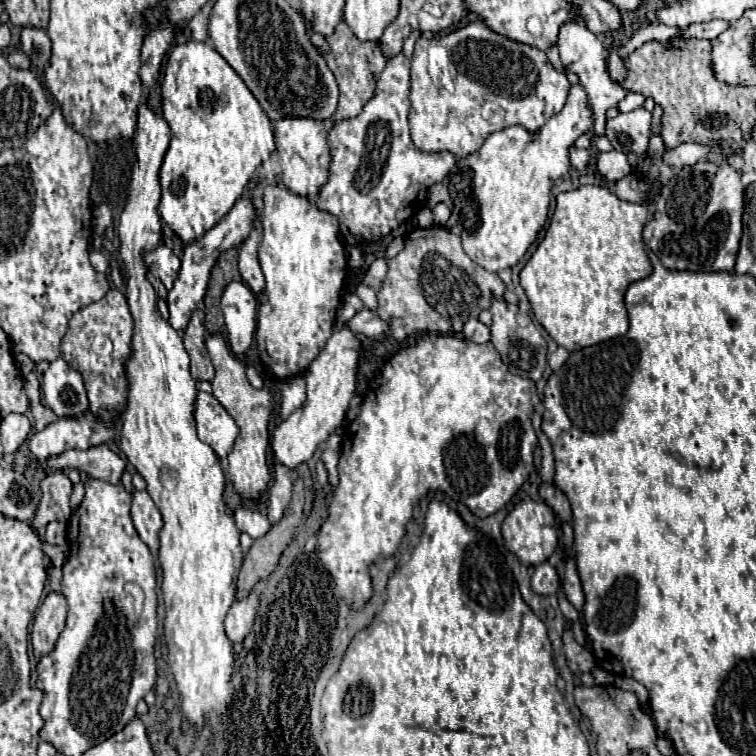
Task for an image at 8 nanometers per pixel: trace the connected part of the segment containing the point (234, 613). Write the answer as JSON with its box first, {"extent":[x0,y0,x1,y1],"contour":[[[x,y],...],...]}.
{"extent":[225,586,259,642],"contour":[[[255,586],[247,598],[233,602],[233,606],[225,618],[225,632],[231,642],[243,640],[249,634],[249,630],[253,628],[257,606],[259,606],[257,590],[259,590],[259,586]]]}

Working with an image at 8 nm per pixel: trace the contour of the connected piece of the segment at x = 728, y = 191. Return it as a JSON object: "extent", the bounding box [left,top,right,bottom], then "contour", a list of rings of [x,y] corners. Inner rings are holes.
{"extent":[643,162,745,272],"contour":[[[697,162],[693,166],[685,166],[661,188],[653,220],[645,224],[643,240],[657,254],[657,258],[671,270],[693,270],[693,272],[709,272],[709,270],[727,270],[731,272],[735,266],[739,240],[743,232],[743,210],[745,210],[745,184],[741,182],[741,174],[731,164],[715,164],[715,162]]]}

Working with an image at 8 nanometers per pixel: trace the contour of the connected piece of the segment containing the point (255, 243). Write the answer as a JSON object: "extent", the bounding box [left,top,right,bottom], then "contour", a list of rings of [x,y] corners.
{"extent":[239,226,265,294],"contour":[[[257,226],[251,230],[249,238],[239,246],[239,272],[243,276],[243,282],[247,282],[247,286],[255,294],[259,294],[265,288],[265,278],[257,260],[259,242],[261,242],[261,228]]]}

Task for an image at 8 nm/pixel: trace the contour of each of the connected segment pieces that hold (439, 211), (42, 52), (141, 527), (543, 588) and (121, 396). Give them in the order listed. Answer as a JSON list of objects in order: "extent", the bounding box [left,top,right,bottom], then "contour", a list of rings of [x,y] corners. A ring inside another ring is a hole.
[{"extent":[433,204,449,226],"contour":[[[437,204],[435,208],[433,208],[433,222],[437,224],[437,226],[445,226],[445,222],[449,220],[449,208],[445,206],[445,204]]]},{"extent":[21,28,51,76],"contour":[[[23,28],[21,50],[31,60],[31,70],[37,76],[43,76],[51,60],[51,40],[47,32],[39,28]]]},{"extent":[131,490,163,556],"contour":[[[141,490],[141,492],[133,492],[133,506],[131,506],[131,518],[133,518],[133,524],[135,524],[135,530],[139,532],[141,540],[149,546],[151,554],[157,556],[157,550],[159,550],[159,528],[163,526],[163,520],[161,520],[161,514],[157,510],[157,506],[153,504],[151,496]]]},{"extent":[531,562,559,596],"contour":[[[549,562],[535,566],[535,572],[531,576],[531,588],[533,588],[533,592],[537,592],[541,596],[555,594],[557,588],[559,588],[557,570]]]},{"extent":[61,290,133,412],"contour":[[[109,290],[99,302],[81,308],[71,320],[69,328],[61,340],[61,356],[65,362],[77,370],[89,394],[89,408],[97,412],[99,408],[121,410],[127,398],[127,360],[131,356],[133,340],[133,316],[129,312],[127,298],[121,290]]]}]

